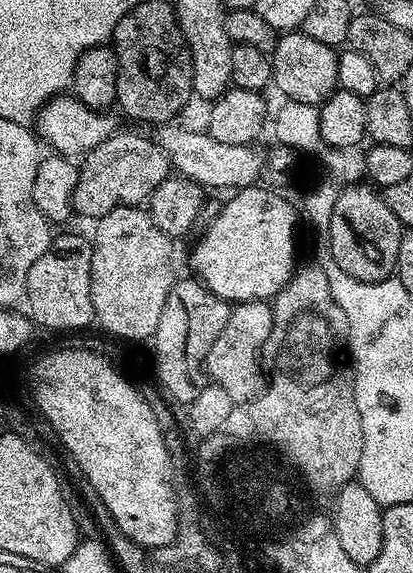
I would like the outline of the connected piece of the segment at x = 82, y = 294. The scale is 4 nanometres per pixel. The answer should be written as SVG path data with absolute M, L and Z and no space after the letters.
M66 232L63 236L55 235L51 239L50 248L40 254L32 270L28 270L24 300L25 303L30 303L29 315L35 325L43 324L46 328L59 328L66 332L69 328L86 328L90 323L95 323L92 302L93 253L93 243L74 232Z

